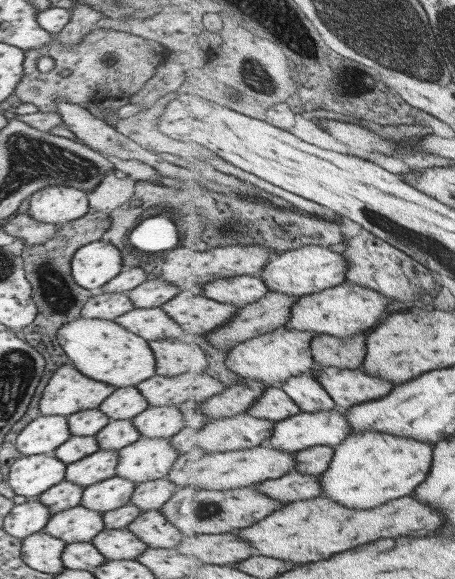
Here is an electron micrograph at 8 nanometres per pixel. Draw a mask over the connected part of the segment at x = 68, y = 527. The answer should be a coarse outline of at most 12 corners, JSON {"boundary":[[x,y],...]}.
{"boundary":[[78,504],[52,514],[42,531],[65,544],[90,542],[102,514]]}

